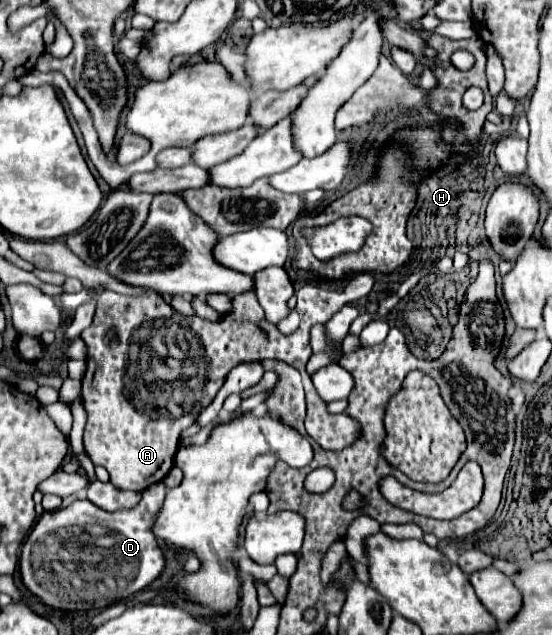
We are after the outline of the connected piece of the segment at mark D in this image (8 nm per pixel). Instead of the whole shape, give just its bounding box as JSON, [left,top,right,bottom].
[20,481,166,611]

